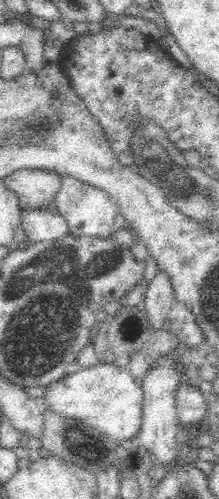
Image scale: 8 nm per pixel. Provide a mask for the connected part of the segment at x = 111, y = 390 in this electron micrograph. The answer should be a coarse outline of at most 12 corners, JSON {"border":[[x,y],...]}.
{"border":[[129,364],[75,366],[40,402],[128,443],[144,392]]}

